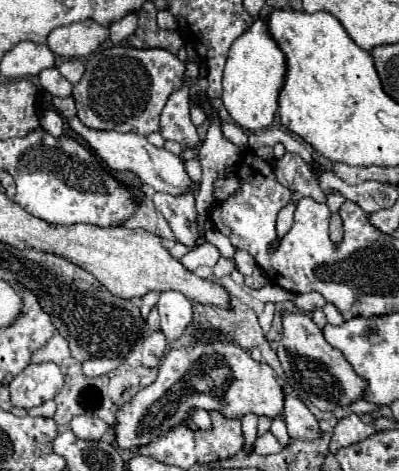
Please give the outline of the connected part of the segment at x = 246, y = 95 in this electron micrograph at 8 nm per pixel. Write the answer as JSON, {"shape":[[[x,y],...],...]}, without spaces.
{"shape":[[[257,18],[229,48],[227,66],[223,74],[223,104],[233,118],[245,130],[257,132],[267,128],[277,112],[277,98],[285,82],[285,54],[269,34],[265,18]]]}

